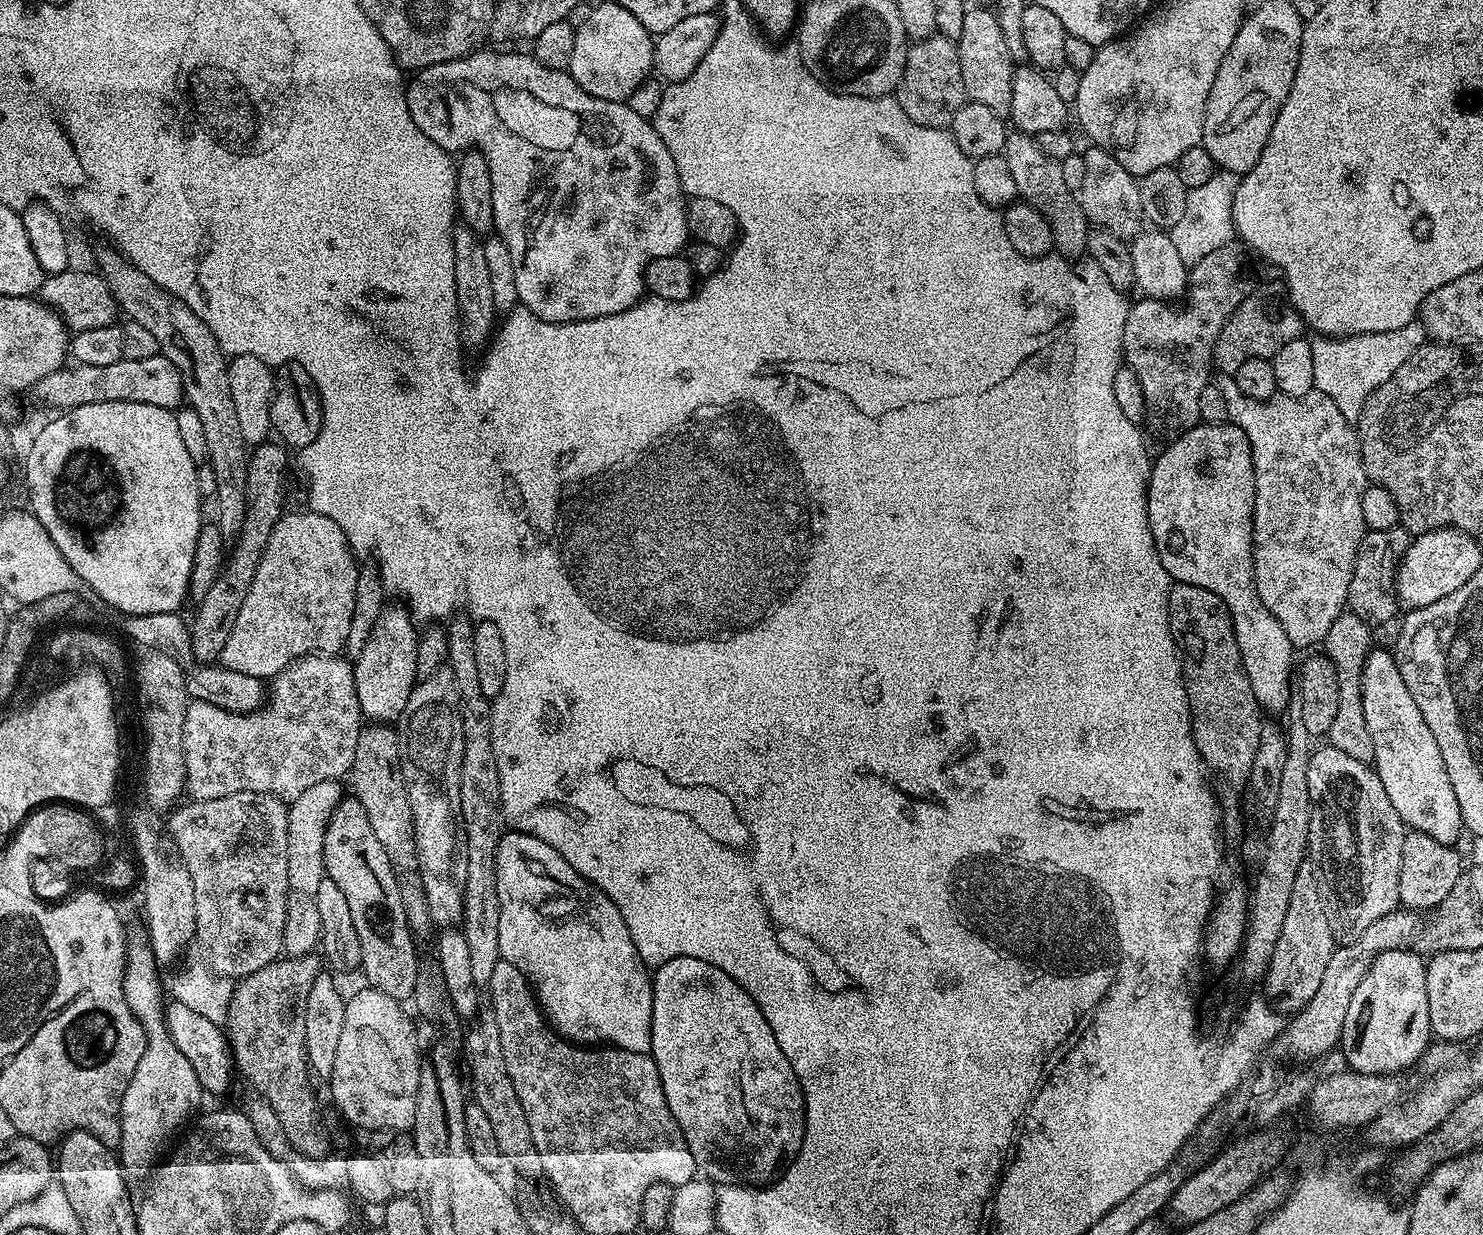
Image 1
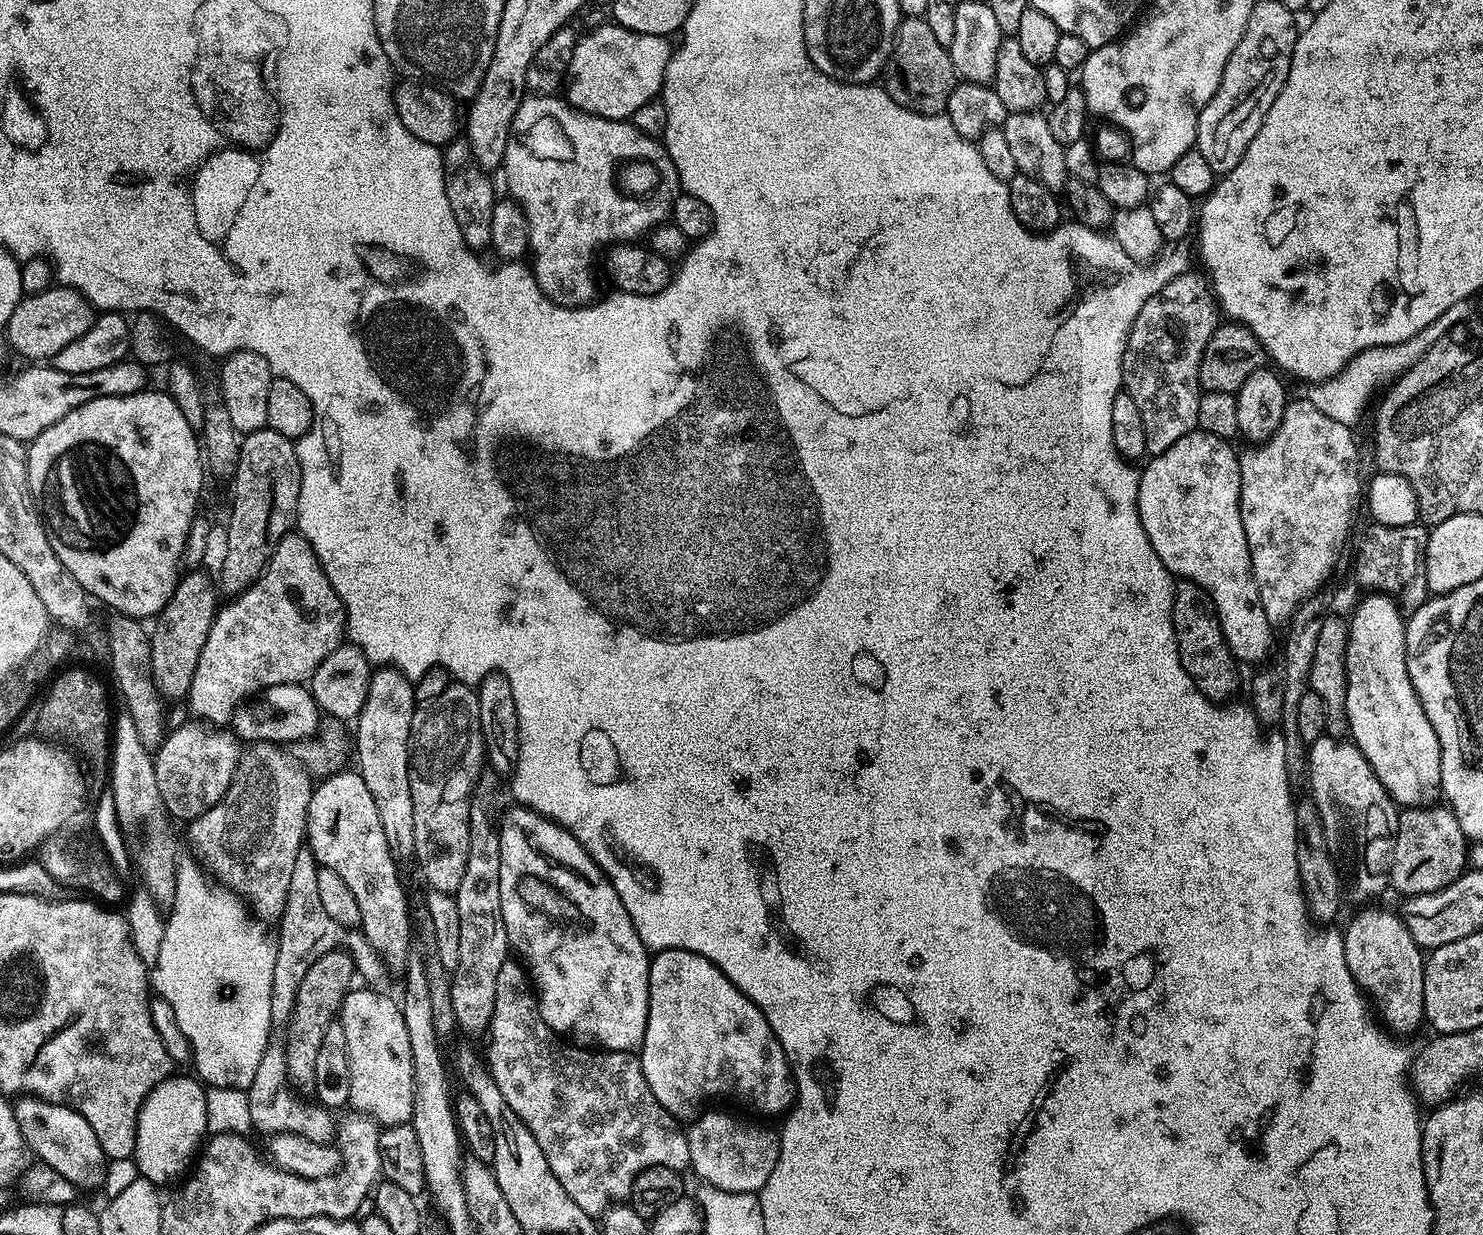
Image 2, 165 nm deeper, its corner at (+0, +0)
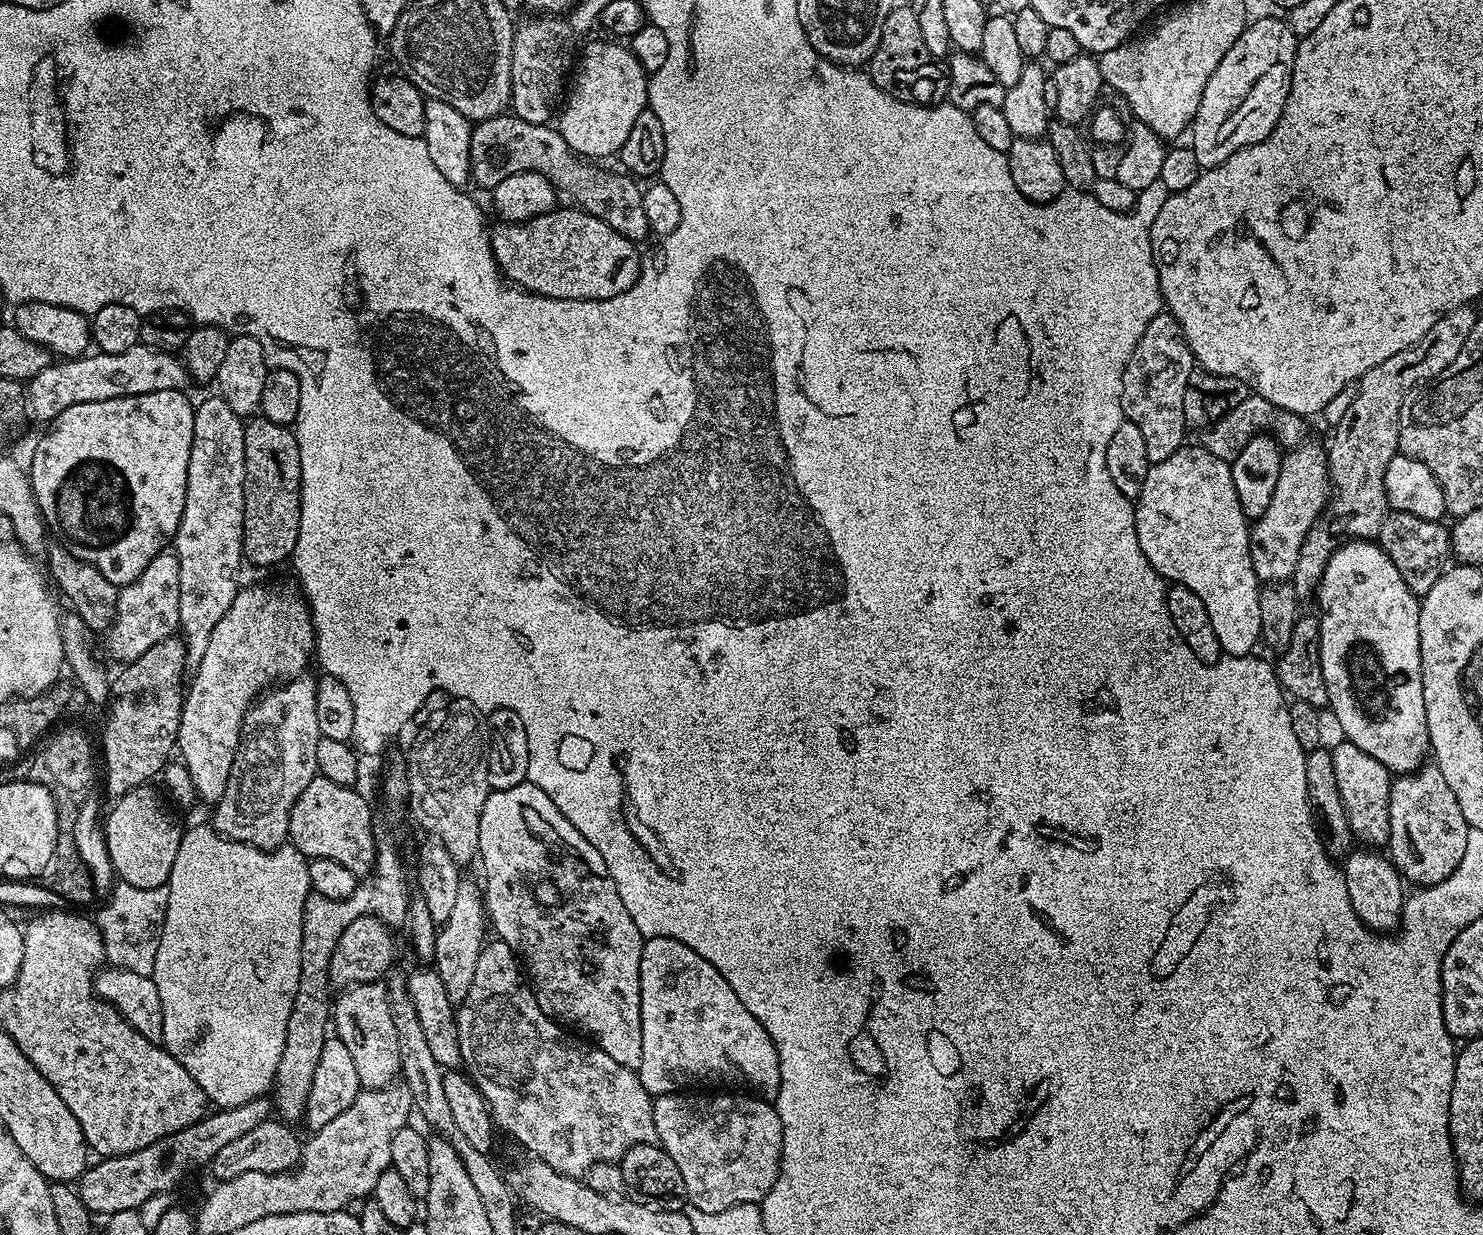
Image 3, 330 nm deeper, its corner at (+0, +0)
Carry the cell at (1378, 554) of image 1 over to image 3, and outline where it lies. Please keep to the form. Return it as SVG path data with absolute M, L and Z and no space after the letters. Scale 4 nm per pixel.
M1389 511L1387 518L1382 522L1382 530L1378 537L1380 549L1387 554L1390 562L1394 562L1398 574L1402 574L1402 582L1406 582L1406 586L1417 598L1423 598L1430 591L1434 582L1438 582L1438 578L1444 575L1446 565L1449 563L1447 560L1450 560L1450 532L1442 525L1440 520L1414 518L1414 514L1394 511Z

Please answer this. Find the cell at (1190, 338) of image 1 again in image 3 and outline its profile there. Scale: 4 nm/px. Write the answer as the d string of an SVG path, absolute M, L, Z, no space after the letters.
M1158 314L1146 326L1142 338L1134 346L1130 358L1122 374L1120 387L1120 405L1124 411L1124 418L1134 422L1142 439L1146 442L1146 454L1149 461L1165 460L1174 454L1174 450L1185 443L1184 432L1184 395L1190 382L1190 374L1194 371L1194 357L1188 348L1188 341L1184 338L1184 330L1171 314Z

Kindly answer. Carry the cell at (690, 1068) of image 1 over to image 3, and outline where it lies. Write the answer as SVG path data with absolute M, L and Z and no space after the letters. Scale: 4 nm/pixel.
M665 936L645 939L640 959L640 1021L642 1022L642 1062L638 1075L649 1096L679 1093L687 1084L737 1084L737 1089L775 1097L780 1089L780 1063L776 1043L766 1034L762 1022L742 1006L738 994L702 954L682 942Z

